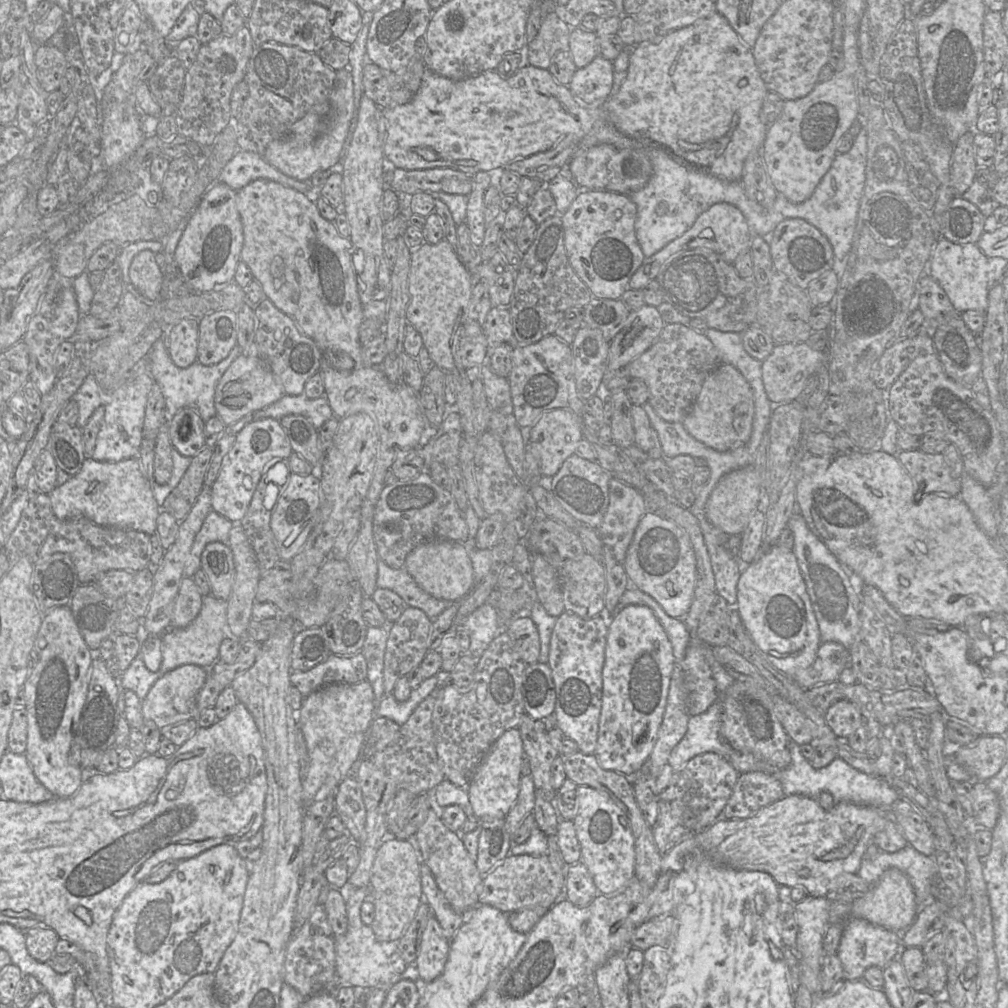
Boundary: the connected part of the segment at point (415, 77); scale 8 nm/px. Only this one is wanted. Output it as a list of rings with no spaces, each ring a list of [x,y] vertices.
[[[420,56],[405,69],[391,72],[367,62],[363,68],[364,94],[380,108],[393,108],[412,100],[420,88],[426,66]]]

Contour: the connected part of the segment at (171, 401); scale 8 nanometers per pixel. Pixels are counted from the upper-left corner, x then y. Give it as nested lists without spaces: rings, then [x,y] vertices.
[[[158,339],[151,347],[147,355],[149,370],[155,382],[160,386],[166,403],[166,422],[170,424],[172,417],[182,408],[193,408],[206,423],[216,415],[214,405],[215,388],[231,363],[242,353],[236,344],[229,355],[215,365],[205,366],[199,361],[194,362],[187,368],[177,367],[171,360],[163,339]]]

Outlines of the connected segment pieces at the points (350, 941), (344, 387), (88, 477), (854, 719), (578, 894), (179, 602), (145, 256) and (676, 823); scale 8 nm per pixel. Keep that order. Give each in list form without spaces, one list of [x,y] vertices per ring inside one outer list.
[[[347,882],[344,886],[337,889],[345,901],[348,918],[346,932],[342,935],[334,935],[336,972],[339,978],[339,987],[351,986],[358,993],[363,993],[364,990],[373,988],[388,990],[402,979],[418,980],[419,973],[415,962],[407,965],[402,973],[397,973],[392,967],[383,945],[376,939],[371,926],[362,922],[360,916],[361,905],[367,898],[370,898],[370,887],[354,887]]]
[[[258,179],[243,187],[237,193],[237,208],[242,221],[244,244],[241,261],[252,271],[268,298],[280,311],[293,319],[298,328],[317,345],[320,351],[320,368],[325,394],[333,416],[342,419],[347,416],[366,413],[375,422],[379,434],[379,447],[371,483],[360,507],[360,529],[350,546],[346,561],[365,597],[375,591],[378,574],[378,553],[373,537],[374,511],[385,487],[384,478],[401,450],[419,448],[429,433],[429,422],[419,403],[418,392],[405,383],[390,382],[380,366],[365,363],[362,358],[362,344],[359,327],[364,316],[358,294],[357,271],[353,263],[354,249],[349,238],[342,237],[334,222],[324,219],[316,203],[304,194],[280,183]]]
[[[87,457],[80,471],[49,494],[54,515],[60,520],[85,517],[104,527],[129,528],[151,536],[161,508],[152,492],[150,481],[141,473],[138,458],[119,462],[101,462]]]
[[[849,700],[834,702],[825,712],[825,721],[840,739],[847,739],[856,729],[865,724],[859,708]]]
[[[583,862],[570,865],[565,880],[565,898],[578,908],[589,905],[599,894],[588,868]]]
[[[183,577],[174,604],[170,628],[184,628],[199,614],[203,595],[193,577]]]
[[[144,250],[132,260],[129,268],[129,279],[132,287],[150,300],[161,297],[163,273],[155,260],[155,253]]]
[[[713,752],[692,758],[682,770],[675,772],[668,787],[657,795],[658,816],[651,828],[659,853],[667,854],[684,839],[723,819],[723,809],[739,776],[726,759]]]

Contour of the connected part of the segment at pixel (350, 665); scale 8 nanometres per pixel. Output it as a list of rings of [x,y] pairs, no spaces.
[[[360,652],[343,658],[331,654],[306,672],[291,671],[290,681],[305,698],[320,687],[332,683],[357,684],[367,678],[367,662]]]

